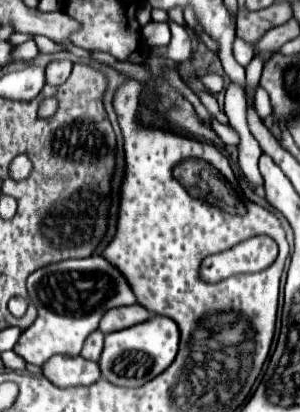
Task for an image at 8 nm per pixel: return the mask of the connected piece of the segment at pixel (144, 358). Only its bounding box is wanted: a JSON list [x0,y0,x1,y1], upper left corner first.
[99,315,179,387]

